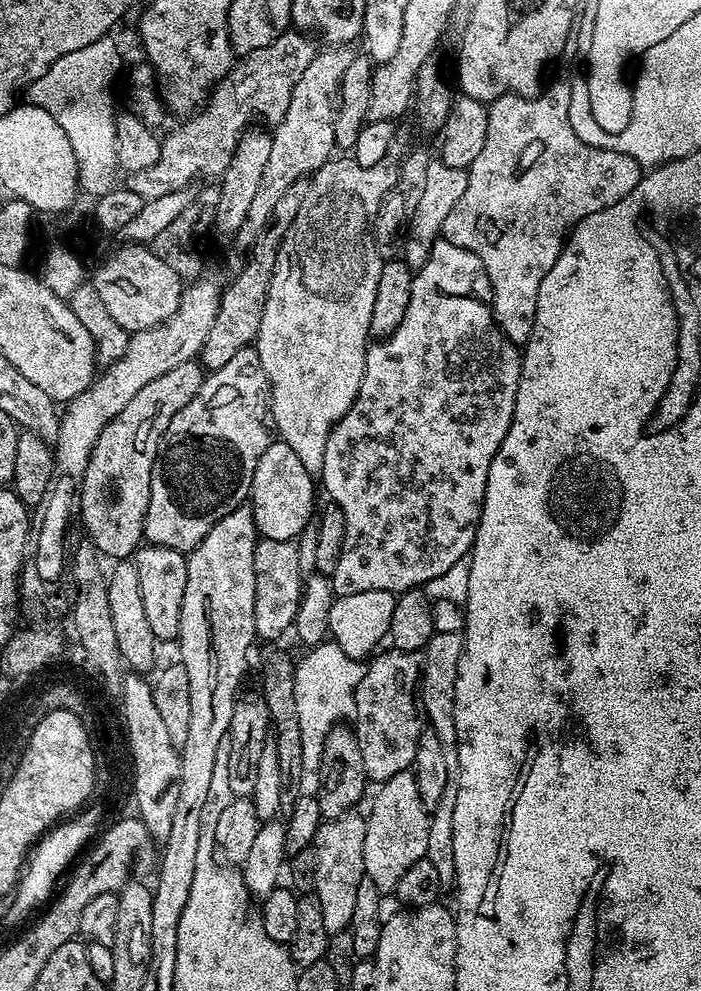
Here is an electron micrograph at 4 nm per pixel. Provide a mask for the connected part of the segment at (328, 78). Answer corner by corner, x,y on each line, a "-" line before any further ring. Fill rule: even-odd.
348,46
321,47
310,62
310,66
306,66
306,70
302,70
302,78
298,78
298,82
294,82
294,94
290,94
290,106
286,110
282,122
275,125
272,132
270,159
266,161
266,170
262,173
262,186
258,186
258,194
254,194
254,202
250,202
247,223
256,227
256,230
263,229
271,220
274,206
278,206
278,198
282,198
282,194
286,194
286,190
290,190
290,186
294,186
294,182
311,177
313,172
317,172
322,165
333,159
334,153
337,151
334,138
337,101
334,97
339,93
340,79
342,74
346,74
353,55
353,49

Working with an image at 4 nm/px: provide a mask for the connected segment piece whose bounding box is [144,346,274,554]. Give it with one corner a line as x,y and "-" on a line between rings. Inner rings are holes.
249,346
238,350
226,366
215,369
205,379
196,397
186,402
178,414
174,414
164,434
158,467
152,472
150,506
144,519
144,540
185,554
197,548
218,521
251,497
254,466
258,466
258,458
266,454
266,446
273,439
266,370
262,370
255,347

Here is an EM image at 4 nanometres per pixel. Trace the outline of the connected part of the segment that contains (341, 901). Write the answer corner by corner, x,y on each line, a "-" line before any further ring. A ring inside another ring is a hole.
349,814
337,820
324,820
316,832
314,847
317,854
316,885
314,894
322,902
322,922
330,934
345,931
354,918
354,902
358,882
364,874
364,843
366,820
363,815

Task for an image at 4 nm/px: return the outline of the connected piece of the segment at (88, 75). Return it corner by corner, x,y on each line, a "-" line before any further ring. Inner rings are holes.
111,35
82,46
82,50
70,50
58,58
26,89
27,103
38,106
62,126
70,146
74,146
76,160
80,163
79,191
91,198
106,194
117,183
118,165
115,154
115,126
118,108
112,105
112,92
108,87
120,72
120,48

